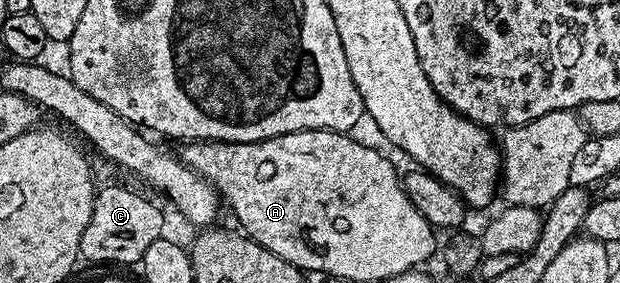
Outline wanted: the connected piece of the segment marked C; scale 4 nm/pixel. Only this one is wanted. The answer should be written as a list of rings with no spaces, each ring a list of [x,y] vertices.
[[[107,185],[98,190],[93,203],[93,215],[85,227],[85,235],[81,235],[80,254],[91,261],[104,261],[107,265],[131,265],[142,262],[145,247],[153,243],[164,232],[163,213],[151,201],[146,201],[139,193],[126,189],[123,185]]]

